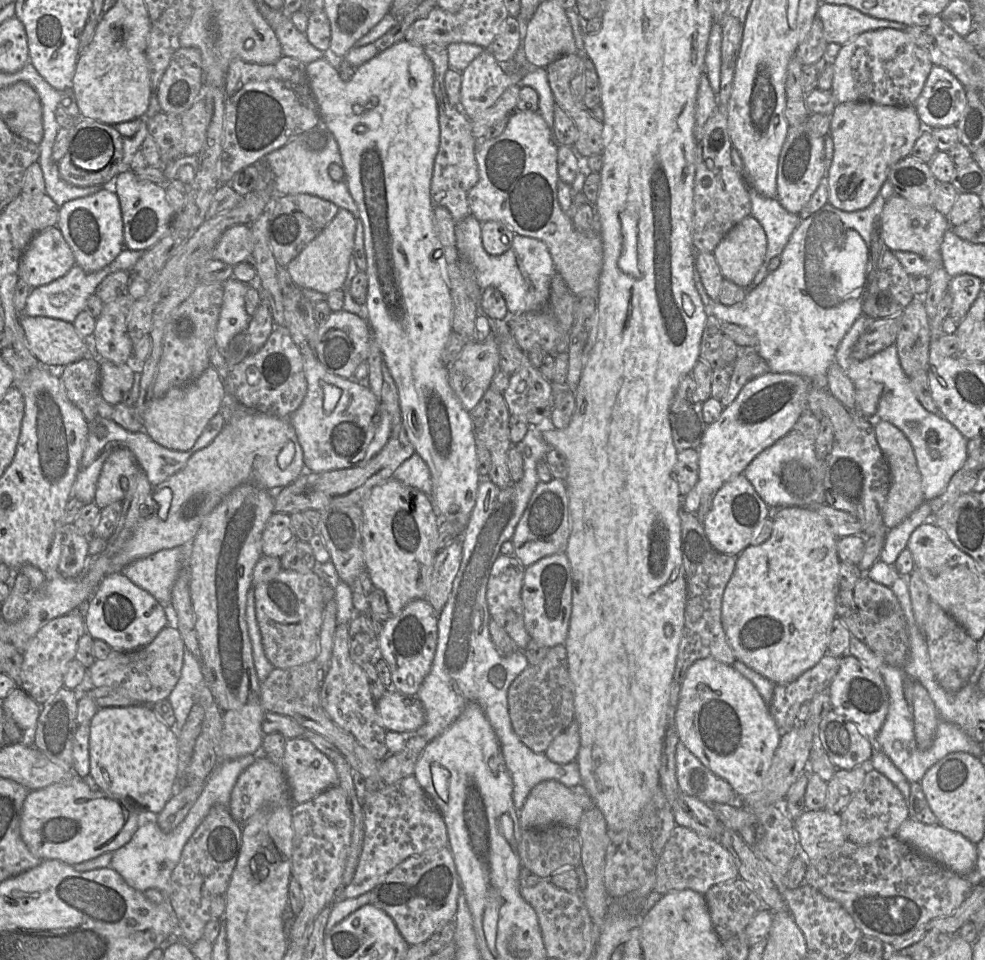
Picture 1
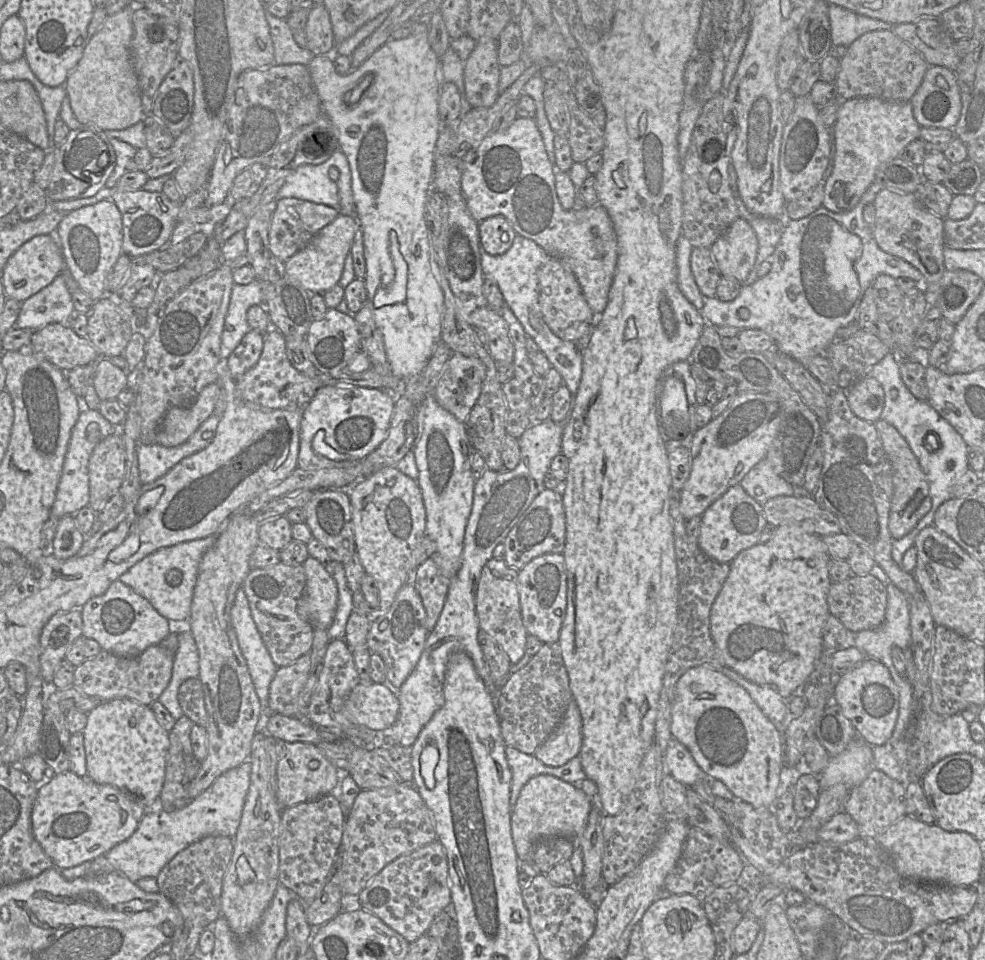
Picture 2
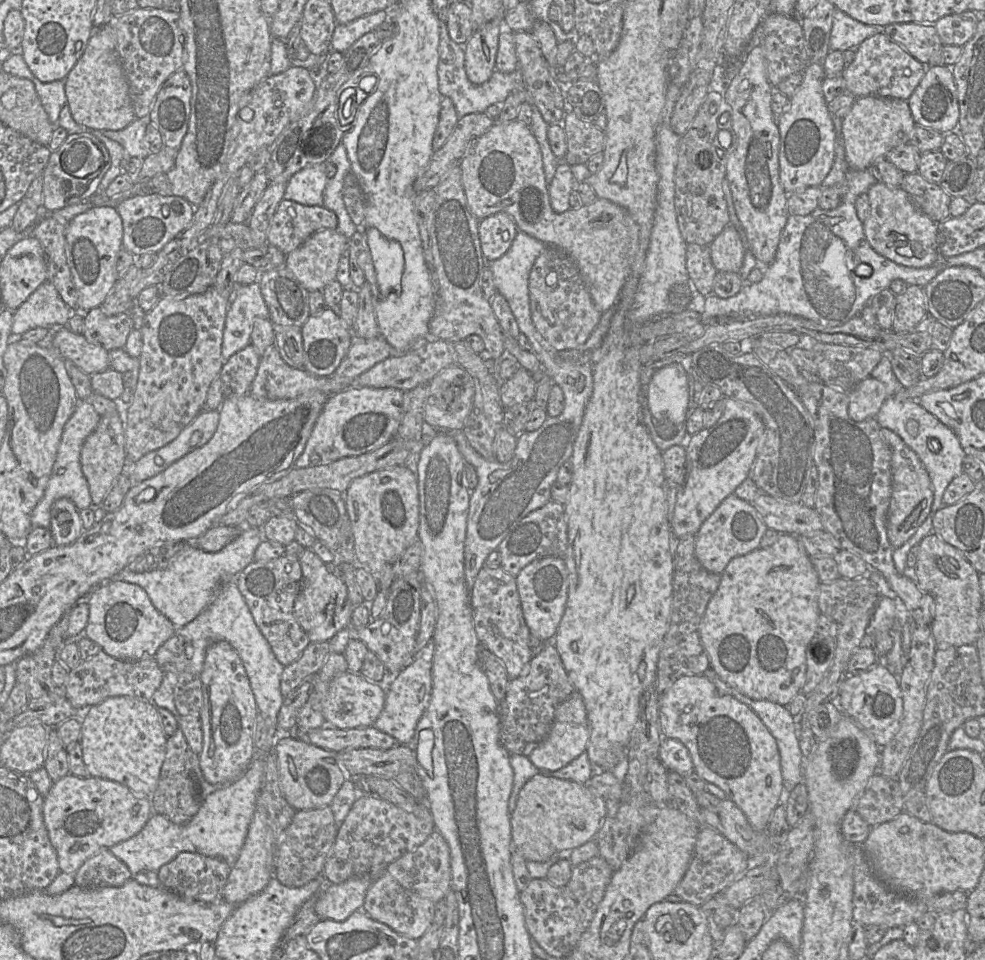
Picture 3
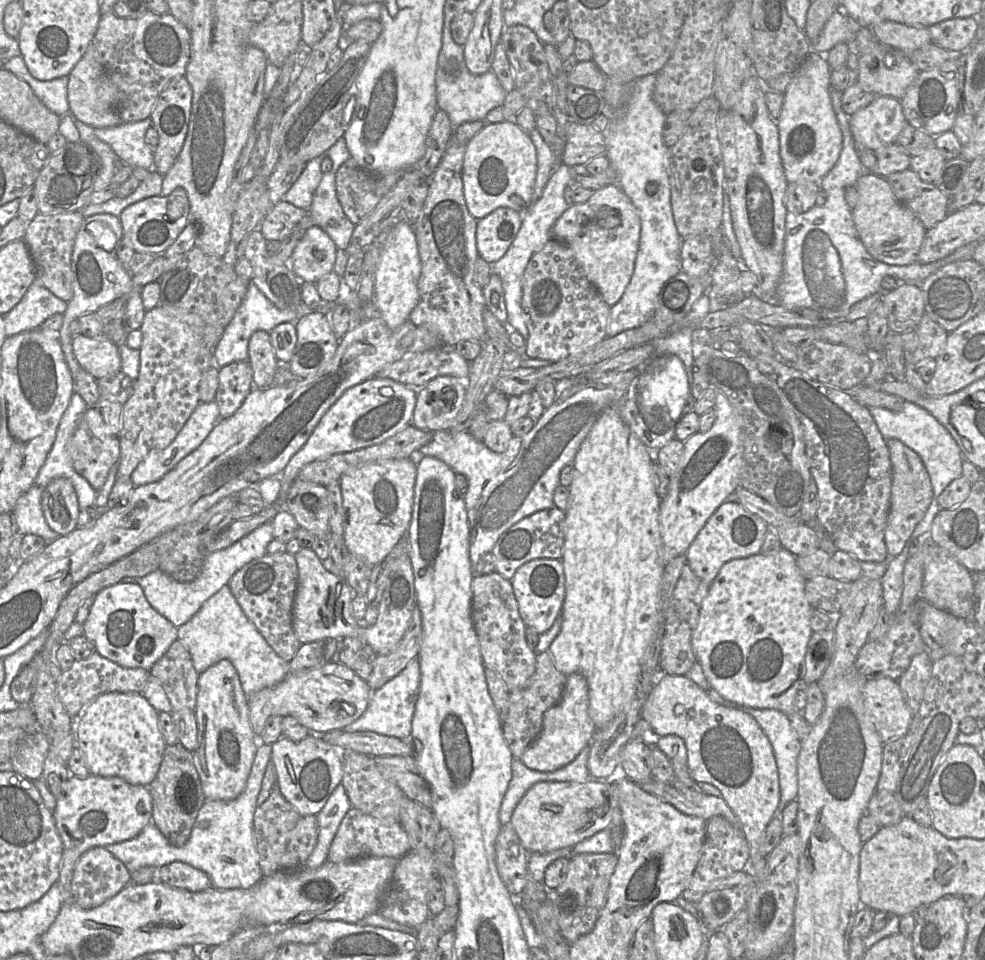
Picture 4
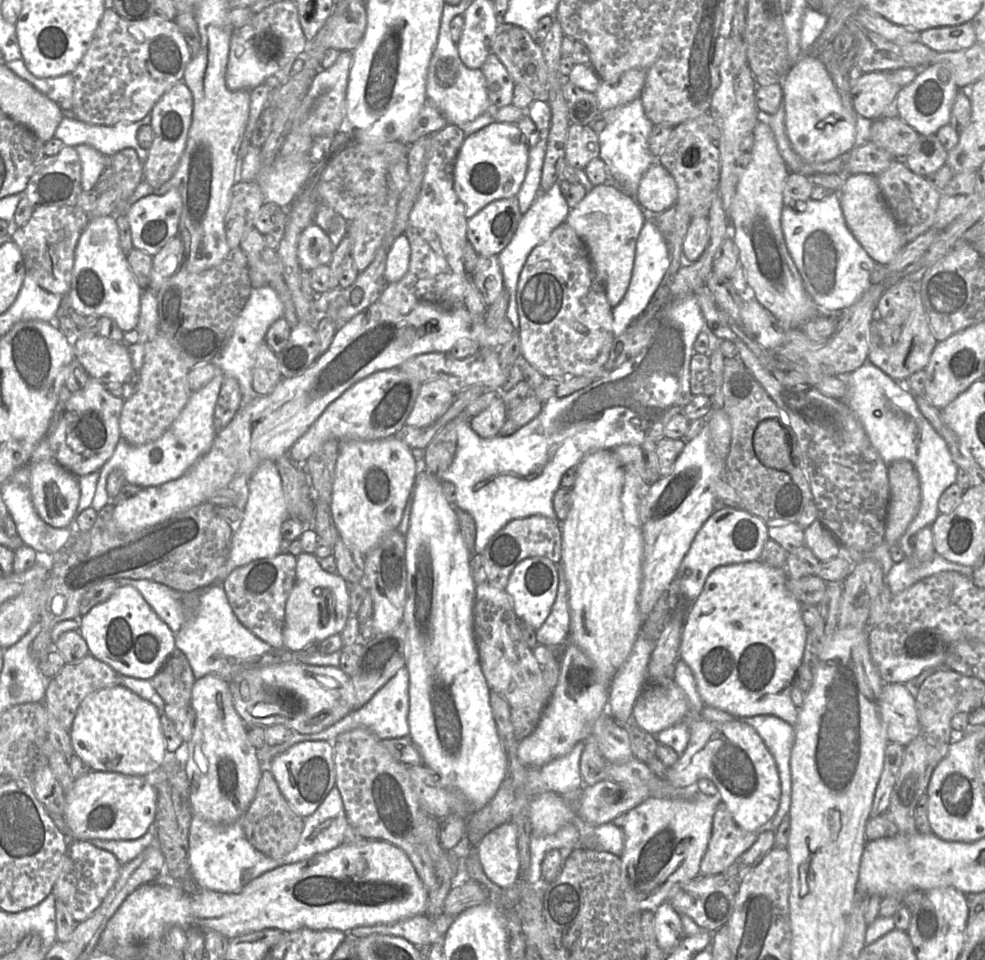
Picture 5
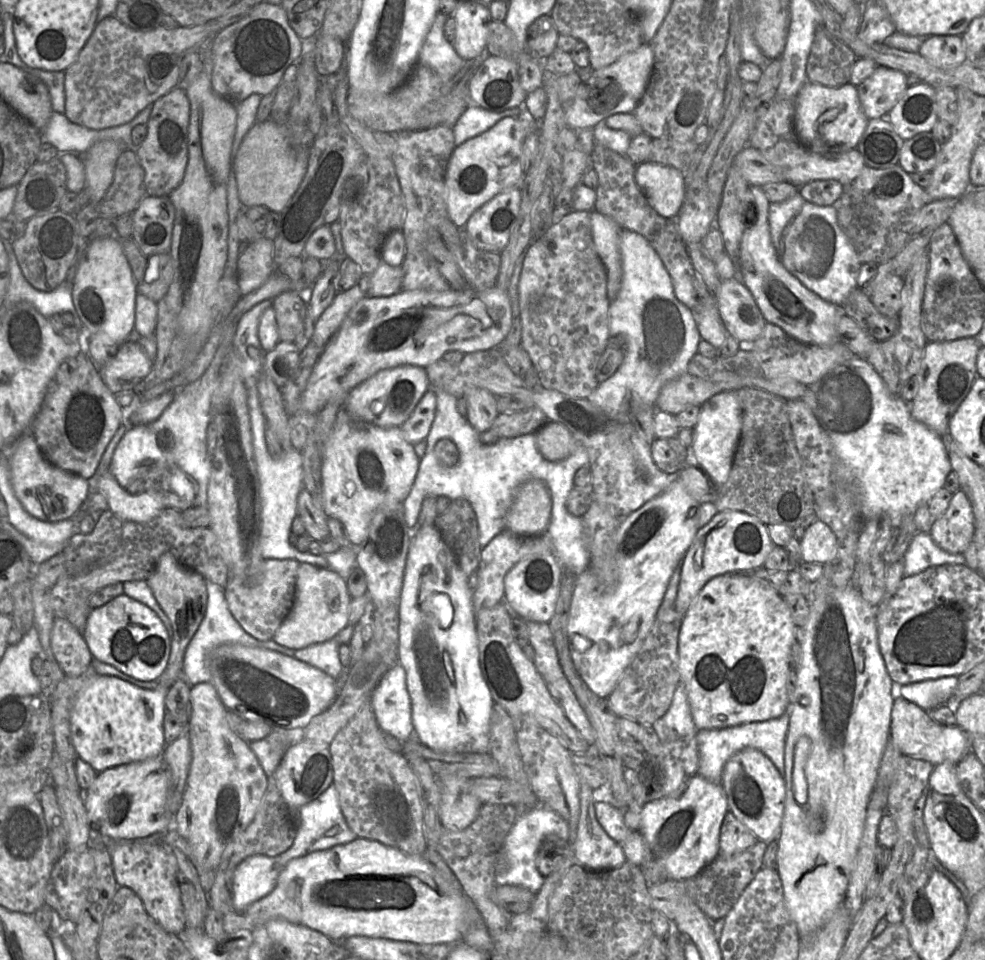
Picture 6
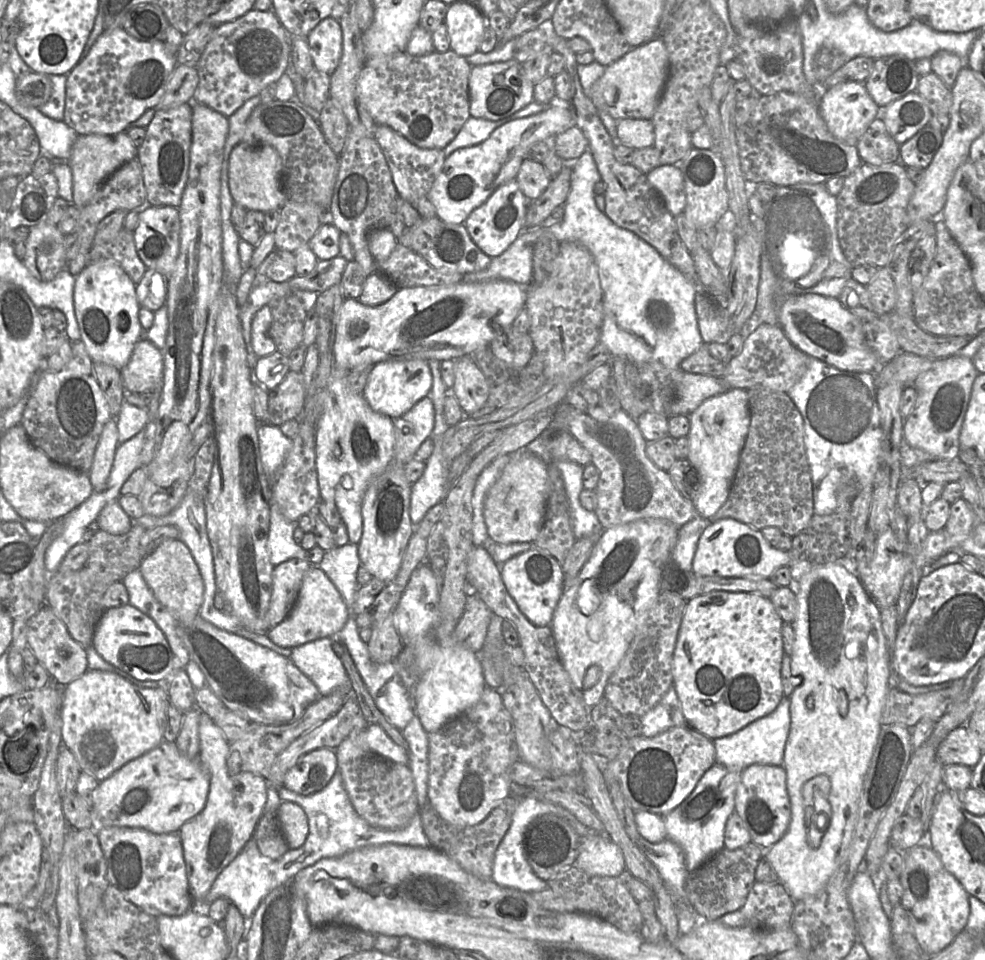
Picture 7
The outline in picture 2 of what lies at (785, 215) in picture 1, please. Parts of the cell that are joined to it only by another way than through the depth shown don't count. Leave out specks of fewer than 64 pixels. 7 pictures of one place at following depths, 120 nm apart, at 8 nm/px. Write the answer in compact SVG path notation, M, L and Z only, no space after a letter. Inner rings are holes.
M735 196L735 198L739 208L739 217L749 222L759 243L754 267L746 280L741 283L742 286L749 286L759 279L757 272L760 265L774 253L786 227L787 220L785 217L772 219L756 215L746 208L739 196Z

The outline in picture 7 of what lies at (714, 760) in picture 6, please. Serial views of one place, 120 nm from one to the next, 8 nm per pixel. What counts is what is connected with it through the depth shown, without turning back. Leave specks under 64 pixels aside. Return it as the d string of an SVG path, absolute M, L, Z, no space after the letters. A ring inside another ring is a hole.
M783 697L778 706L768 715L753 721L731 735L712 739L716 763L731 771L742 771L752 764L782 766L790 725L790 698Z

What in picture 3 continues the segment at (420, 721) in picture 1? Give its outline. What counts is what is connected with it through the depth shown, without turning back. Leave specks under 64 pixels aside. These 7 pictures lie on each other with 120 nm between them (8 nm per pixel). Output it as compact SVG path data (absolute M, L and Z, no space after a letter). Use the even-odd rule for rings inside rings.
M347 671L334 678L321 703L321 713L326 720L325 726L339 729L373 726L383 711L386 699L386 689L379 683L373 683L361 673Z

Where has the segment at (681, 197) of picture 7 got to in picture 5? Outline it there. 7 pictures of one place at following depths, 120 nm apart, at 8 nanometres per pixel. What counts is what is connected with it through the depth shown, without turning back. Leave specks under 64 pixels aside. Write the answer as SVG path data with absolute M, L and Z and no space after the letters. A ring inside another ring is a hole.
M655 163L643 175L636 201L647 213L658 215L672 207L677 196L674 178L660 163Z

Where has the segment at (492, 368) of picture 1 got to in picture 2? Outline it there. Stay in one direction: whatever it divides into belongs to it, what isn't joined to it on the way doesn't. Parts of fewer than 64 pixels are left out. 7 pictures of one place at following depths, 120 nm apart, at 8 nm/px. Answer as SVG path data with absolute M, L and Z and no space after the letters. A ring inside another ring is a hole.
M453 353L434 390L437 403L465 424L475 406L486 376L484 364L473 357Z

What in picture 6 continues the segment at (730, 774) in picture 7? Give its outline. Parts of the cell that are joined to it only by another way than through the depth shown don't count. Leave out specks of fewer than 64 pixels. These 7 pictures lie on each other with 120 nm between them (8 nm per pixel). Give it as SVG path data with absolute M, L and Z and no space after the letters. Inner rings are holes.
M695 774L680 794L650 801L640 808L639 832L649 848L649 860L641 870L648 885L667 879L685 880L698 874L719 855L720 829L728 812L728 800L721 784Z

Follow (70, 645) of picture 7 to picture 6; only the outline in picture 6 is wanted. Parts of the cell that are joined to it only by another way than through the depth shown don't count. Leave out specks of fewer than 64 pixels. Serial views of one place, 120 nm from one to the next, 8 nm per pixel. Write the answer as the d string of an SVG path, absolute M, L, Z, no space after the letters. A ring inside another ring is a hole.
M55 616L50 643L53 656L66 676L80 676L91 667L90 649L82 633L67 619Z

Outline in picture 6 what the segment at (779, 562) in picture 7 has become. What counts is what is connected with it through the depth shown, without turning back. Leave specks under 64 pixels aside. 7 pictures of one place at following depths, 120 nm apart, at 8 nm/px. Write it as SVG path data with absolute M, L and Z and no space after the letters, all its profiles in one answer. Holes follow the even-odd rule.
M737 510L718 512L705 526L698 529L693 543L681 561L680 583L674 604L676 611L684 616L700 590L710 579L719 575L748 573L762 568L767 556L775 546L770 538L767 525L757 517ZM817 519L800 540L801 561L825 564L831 561L838 550L838 538L831 528Z

